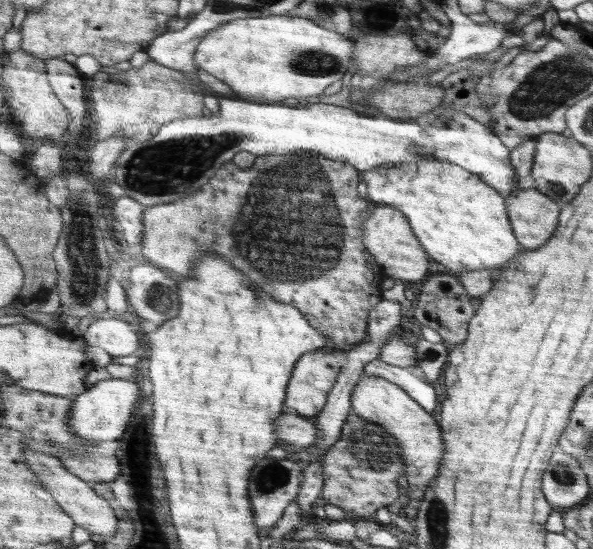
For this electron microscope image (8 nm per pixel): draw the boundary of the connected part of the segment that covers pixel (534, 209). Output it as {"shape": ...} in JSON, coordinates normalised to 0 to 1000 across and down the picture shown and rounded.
{"shape":[[[872,342],[855,359],[862,413],[885,454],[907,454],[931,434],[944,377],[927,359],[901,342]]]}

